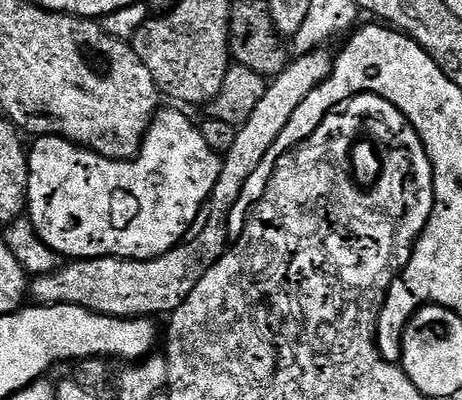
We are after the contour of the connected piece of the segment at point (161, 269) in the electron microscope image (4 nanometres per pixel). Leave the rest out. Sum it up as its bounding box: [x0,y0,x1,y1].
[30,48,333,319]

